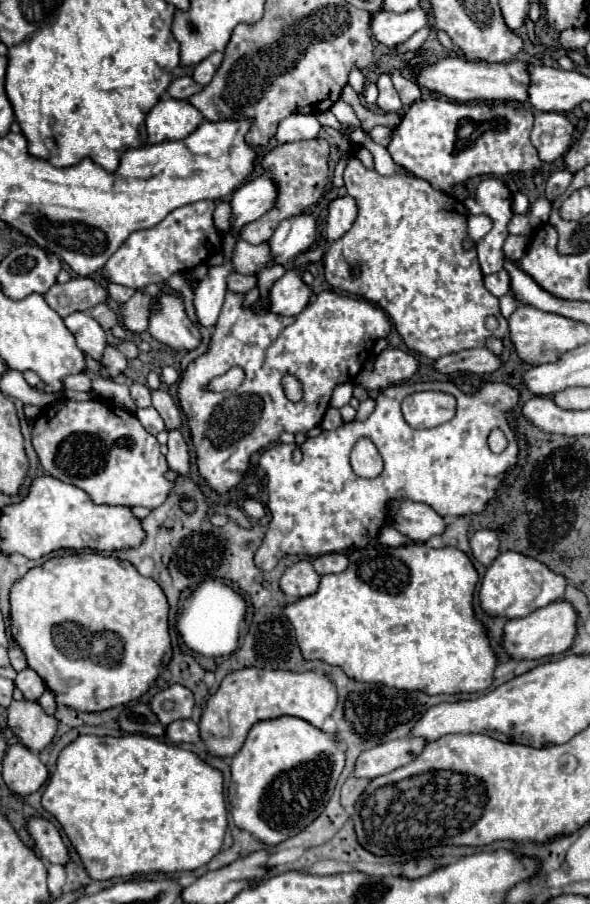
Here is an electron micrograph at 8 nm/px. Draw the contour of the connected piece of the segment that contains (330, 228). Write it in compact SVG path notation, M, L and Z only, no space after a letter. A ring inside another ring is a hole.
M347 195L347 197L333 199L329 205L329 217L327 217L327 227L325 227L327 241L333 243L339 237L343 237L351 229L355 217L357 217L357 205L353 197Z

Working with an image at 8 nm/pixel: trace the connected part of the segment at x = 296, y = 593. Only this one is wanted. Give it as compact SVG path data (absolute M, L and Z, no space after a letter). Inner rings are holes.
M305 559L287 567L279 579L279 587L285 593L287 602L295 602L297 597L315 593L317 585L319 585L319 575L315 573L311 561Z

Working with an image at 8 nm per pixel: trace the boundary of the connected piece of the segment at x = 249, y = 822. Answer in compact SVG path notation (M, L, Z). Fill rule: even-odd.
M279 717L255 723L231 763L229 803L235 825L265 845L279 845L323 813L343 765L345 753L335 745L335 737L303 719Z

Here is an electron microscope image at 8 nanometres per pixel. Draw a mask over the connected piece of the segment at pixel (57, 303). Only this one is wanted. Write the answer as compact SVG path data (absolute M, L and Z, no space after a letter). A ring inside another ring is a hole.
M75 277L67 283L55 283L45 295L45 301L59 317L67 317L103 303L105 297L107 291L91 277Z

